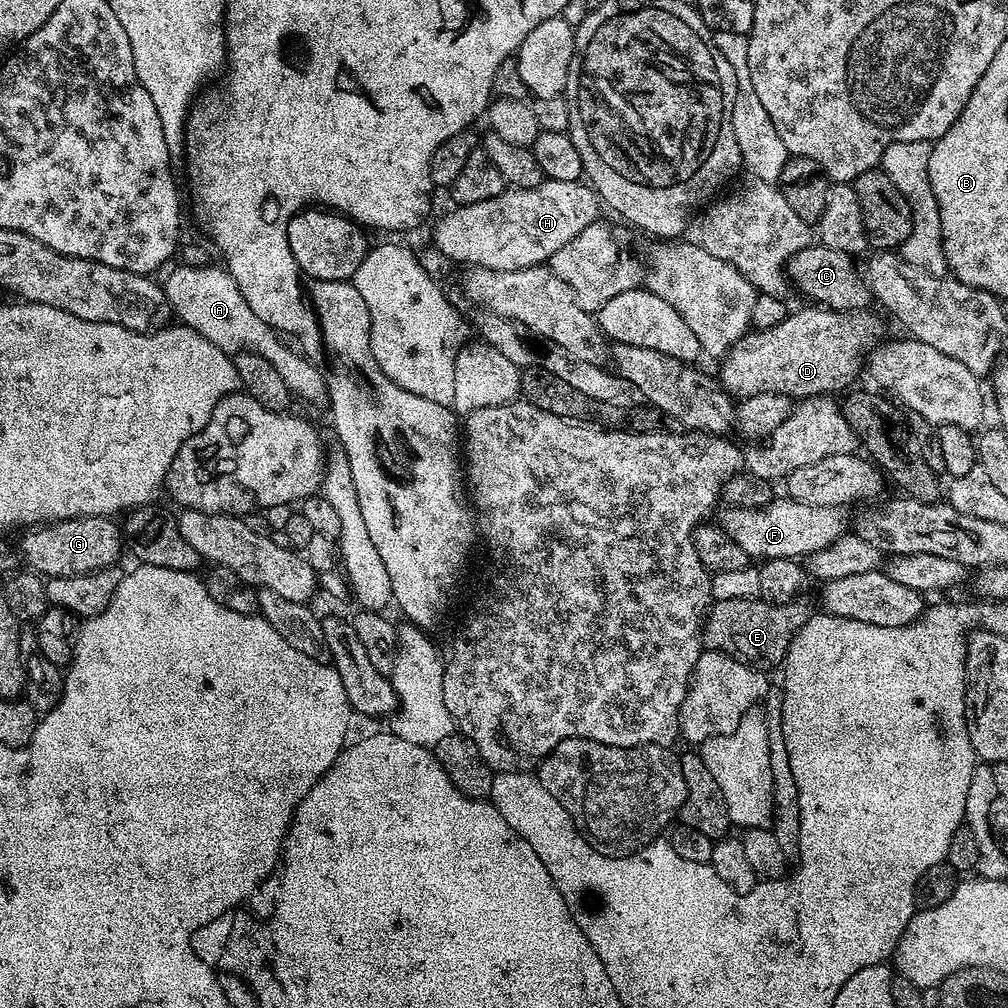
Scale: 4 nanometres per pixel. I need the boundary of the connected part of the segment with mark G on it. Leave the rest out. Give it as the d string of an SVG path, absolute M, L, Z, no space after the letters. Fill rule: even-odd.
M69 516L56 518L19 533L19 553L23 563L41 577L90 574L113 567L122 552L122 532L115 519L107 516Z

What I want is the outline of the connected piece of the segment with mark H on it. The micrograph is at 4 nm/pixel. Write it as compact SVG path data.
M545 178L533 188L505 187L502 194L486 198L486 202L470 202L451 209L436 224L432 232L431 243L445 258L445 261L457 260L460 266L489 268L490 270L526 270L530 266L547 265L570 238L578 238L586 226L601 219L602 201L592 185L583 179L574 182L558 182Z

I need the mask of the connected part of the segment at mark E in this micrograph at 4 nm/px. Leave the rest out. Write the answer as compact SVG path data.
M763 598L718 600L709 607L704 617L702 644L707 651L732 656L751 668L769 670L775 664L776 667L783 665L784 655L792 645L792 639L813 612L814 608L803 598L785 604L772 604Z

